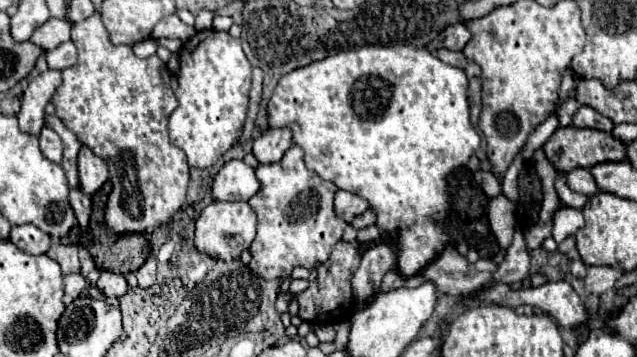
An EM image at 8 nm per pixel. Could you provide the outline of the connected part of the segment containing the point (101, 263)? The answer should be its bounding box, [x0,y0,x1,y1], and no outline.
[68,183,150,275]

